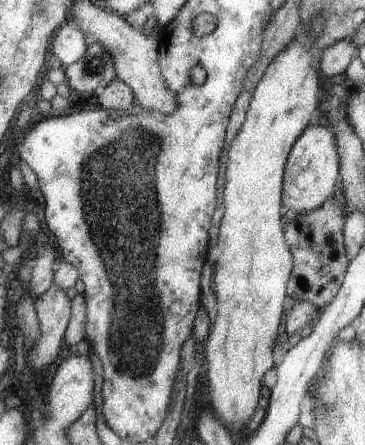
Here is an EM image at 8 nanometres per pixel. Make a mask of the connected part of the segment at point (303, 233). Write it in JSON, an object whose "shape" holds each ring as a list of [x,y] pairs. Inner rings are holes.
{"shape":[[[331,202],[333,206],[323,210],[324,206],[315,208],[312,212],[299,212],[289,215],[285,224],[285,243],[292,252],[292,272],[288,279],[288,296],[295,301],[311,302],[314,306],[321,307],[327,302],[332,302],[335,290],[341,284],[347,256],[343,248],[343,218],[339,212],[339,204]]]}

